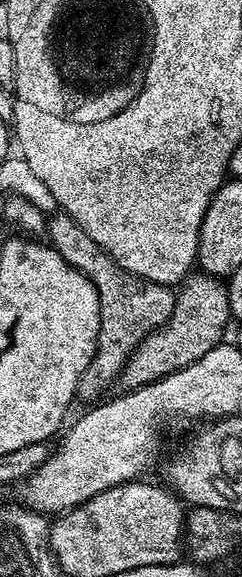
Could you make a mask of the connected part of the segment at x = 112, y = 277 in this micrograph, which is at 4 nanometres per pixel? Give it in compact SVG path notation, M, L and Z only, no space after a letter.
M53 214L46 235L47 238L50 237L49 244L77 271L89 277L98 291L100 330L96 340L96 350L76 388L77 398L81 402L84 400L92 403L103 398L104 388L111 381L113 384L123 373L124 365L139 347L142 338L150 335L155 329L161 329L167 323L174 311L176 293L169 286L148 281L123 269L114 258L98 247L93 239L82 231L77 221L68 214Z

